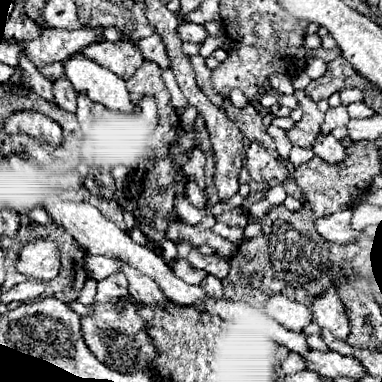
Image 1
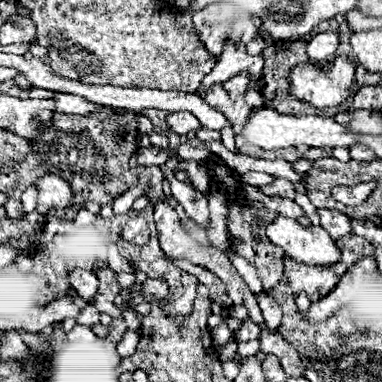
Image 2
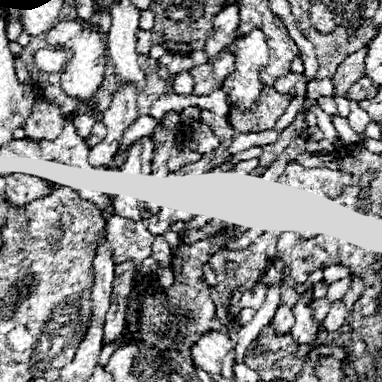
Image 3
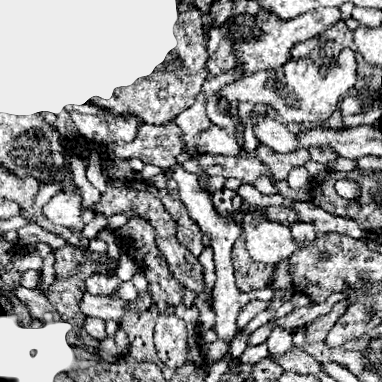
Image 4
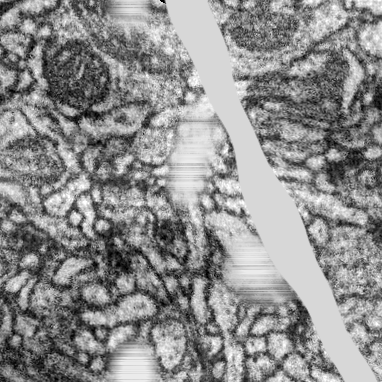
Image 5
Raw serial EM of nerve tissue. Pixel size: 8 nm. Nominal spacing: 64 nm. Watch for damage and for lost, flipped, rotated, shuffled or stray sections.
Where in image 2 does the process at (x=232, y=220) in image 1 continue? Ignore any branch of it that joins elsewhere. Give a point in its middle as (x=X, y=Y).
(x=195, y=203)

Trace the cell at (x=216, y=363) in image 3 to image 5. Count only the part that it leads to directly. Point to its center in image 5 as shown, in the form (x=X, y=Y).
(x=59, y=204)

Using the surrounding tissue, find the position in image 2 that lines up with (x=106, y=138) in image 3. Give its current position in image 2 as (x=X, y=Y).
(x=227, y=103)

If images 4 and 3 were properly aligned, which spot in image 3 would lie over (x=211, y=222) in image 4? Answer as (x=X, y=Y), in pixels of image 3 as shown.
(x=223, y=152)

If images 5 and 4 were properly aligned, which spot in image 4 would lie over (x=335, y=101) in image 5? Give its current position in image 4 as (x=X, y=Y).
(x=318, y=110)

